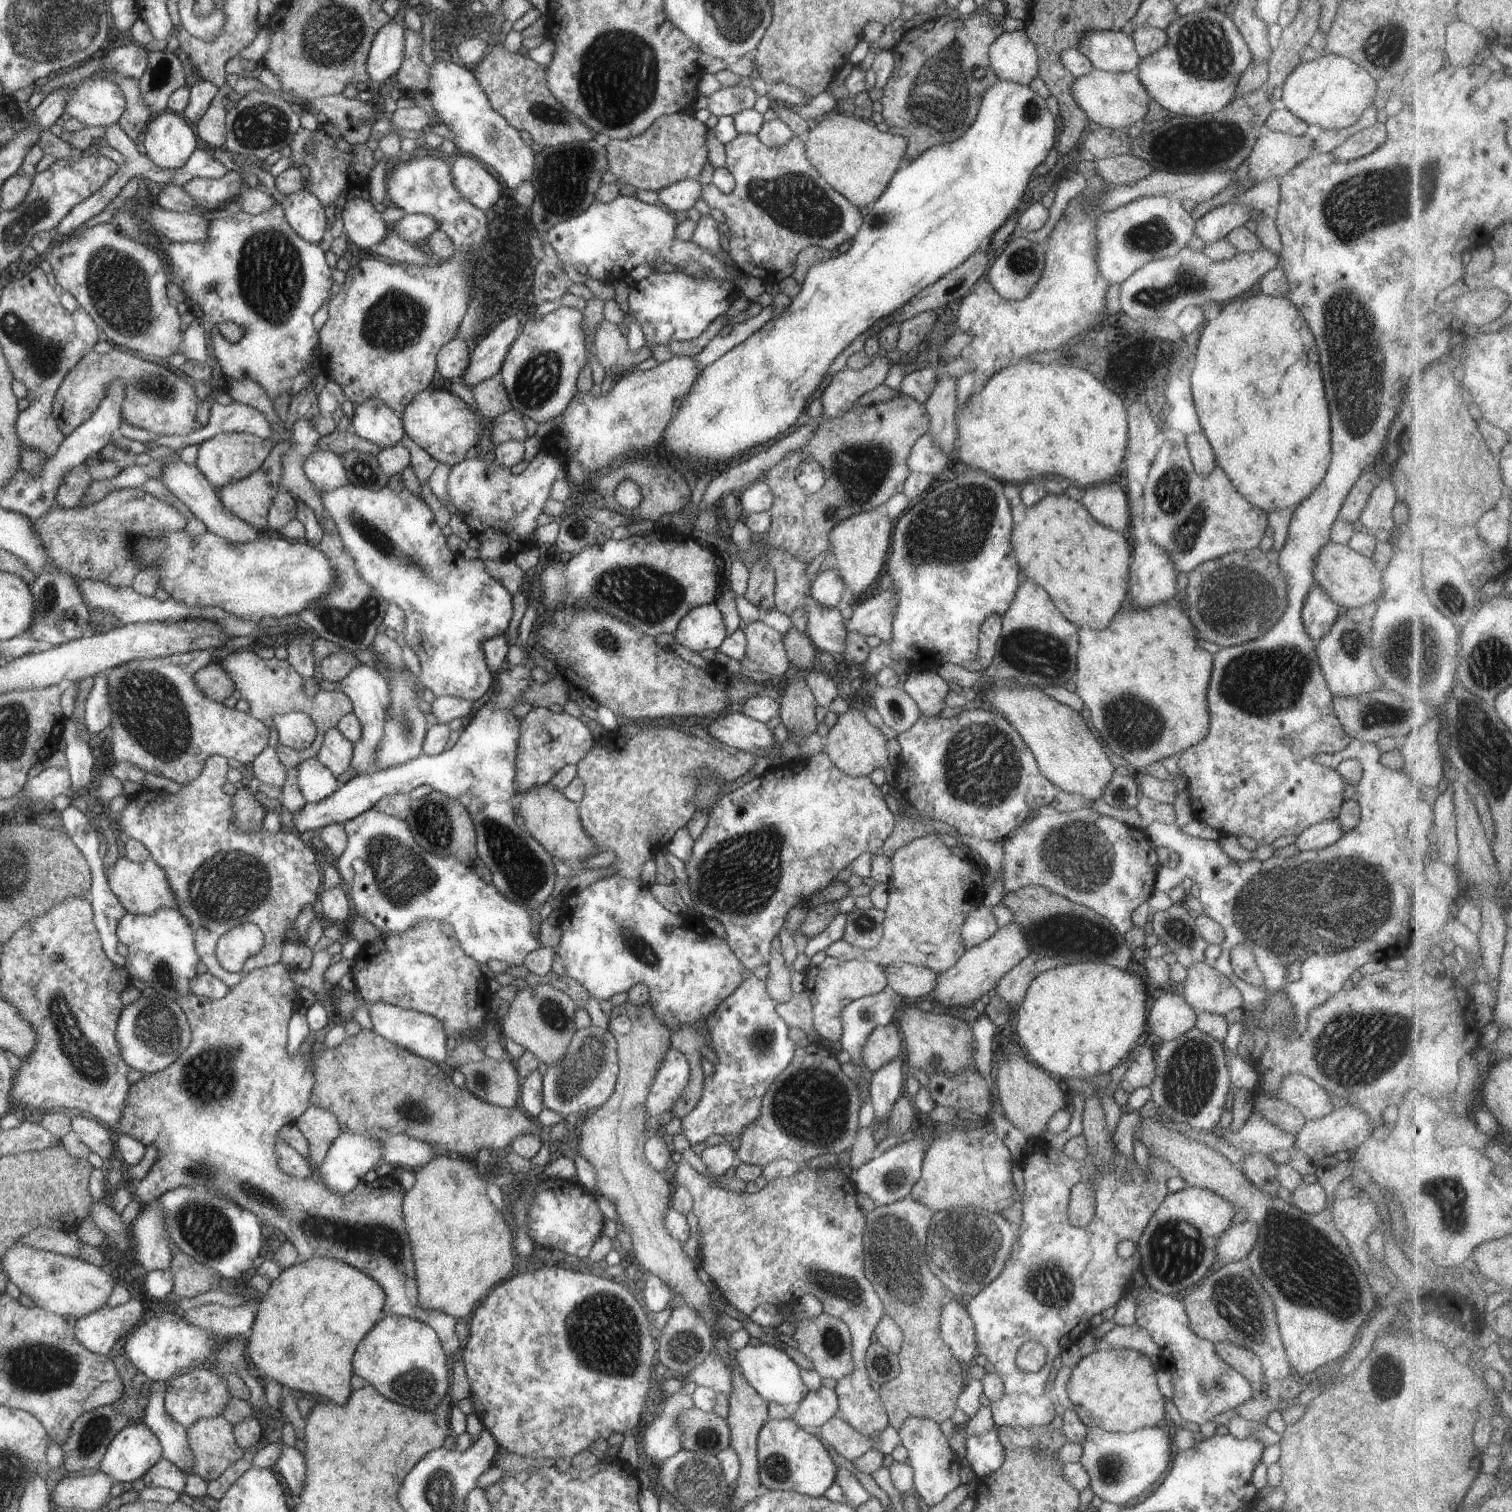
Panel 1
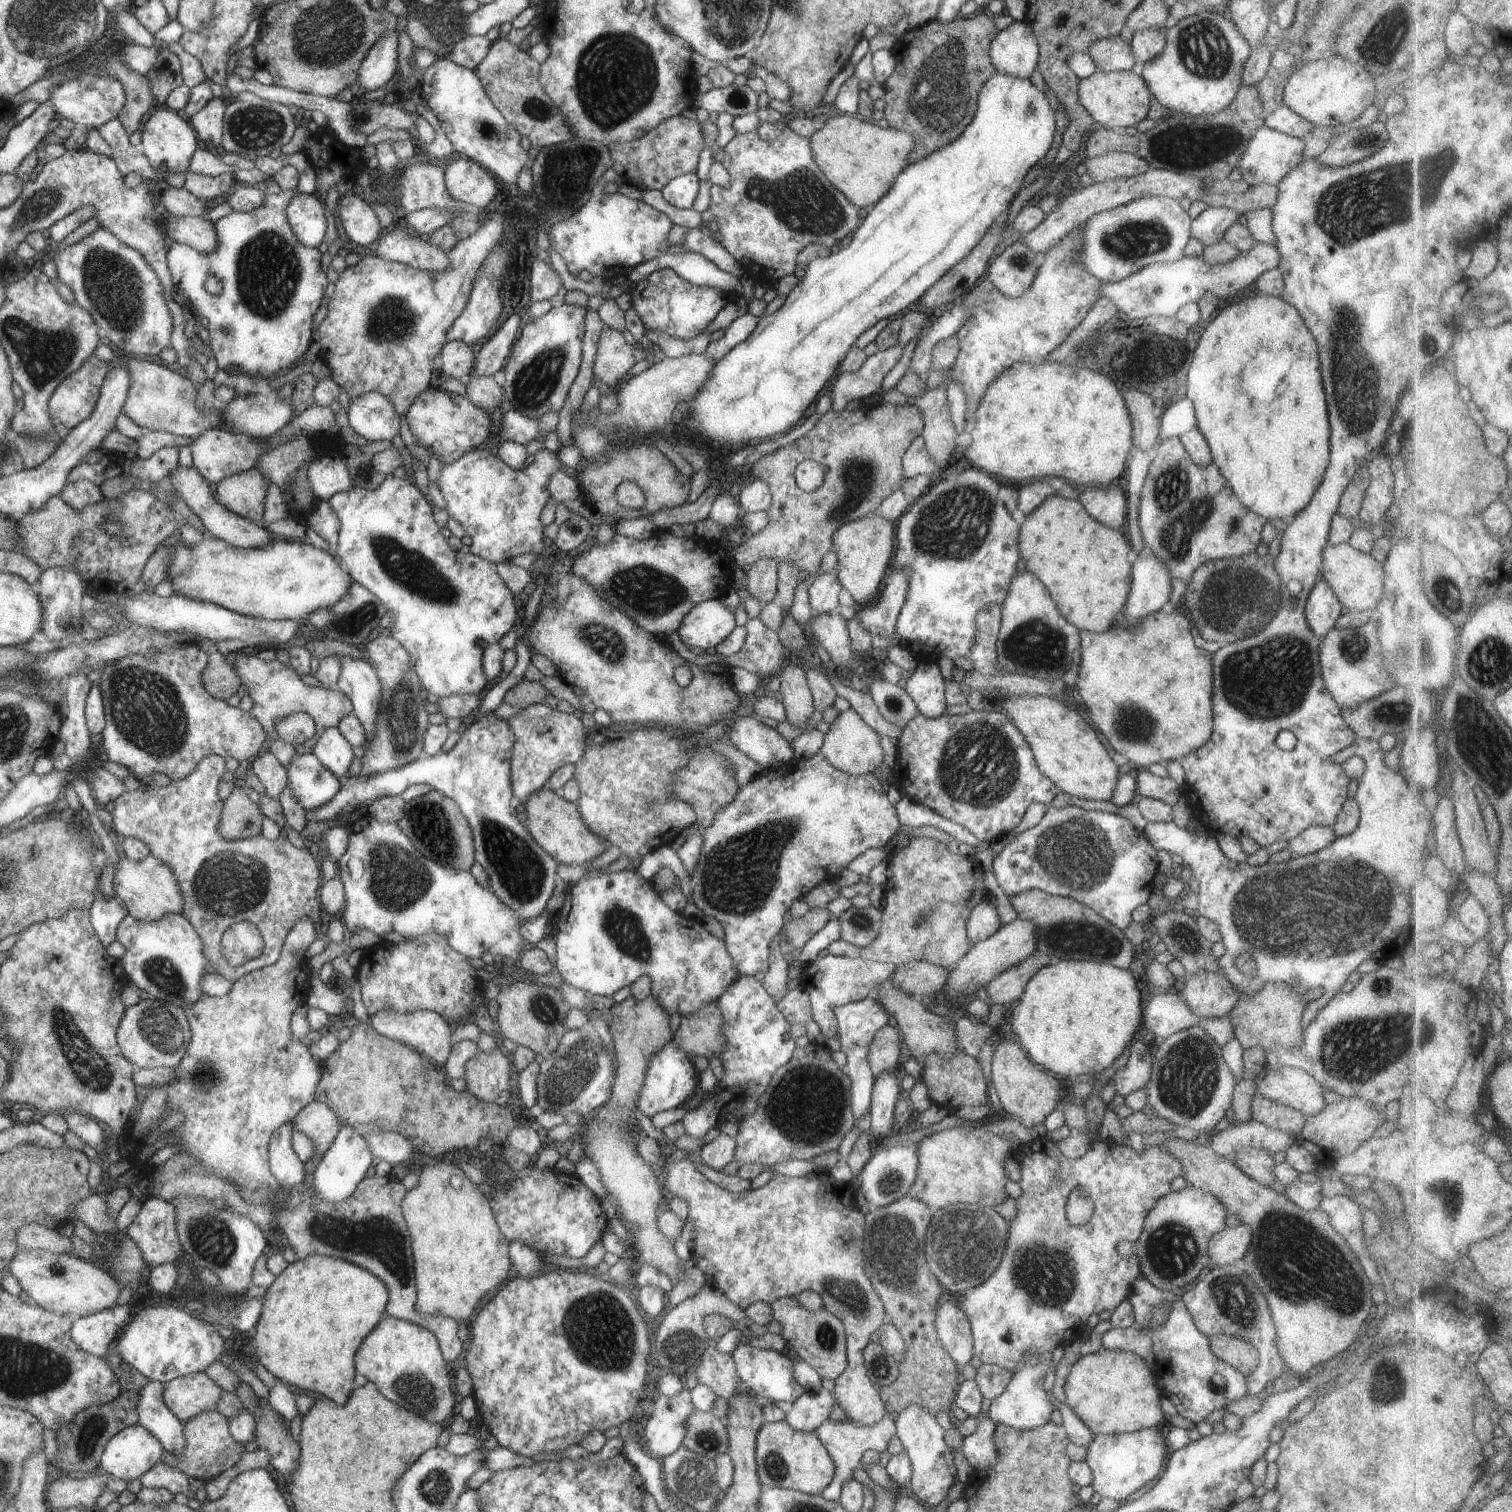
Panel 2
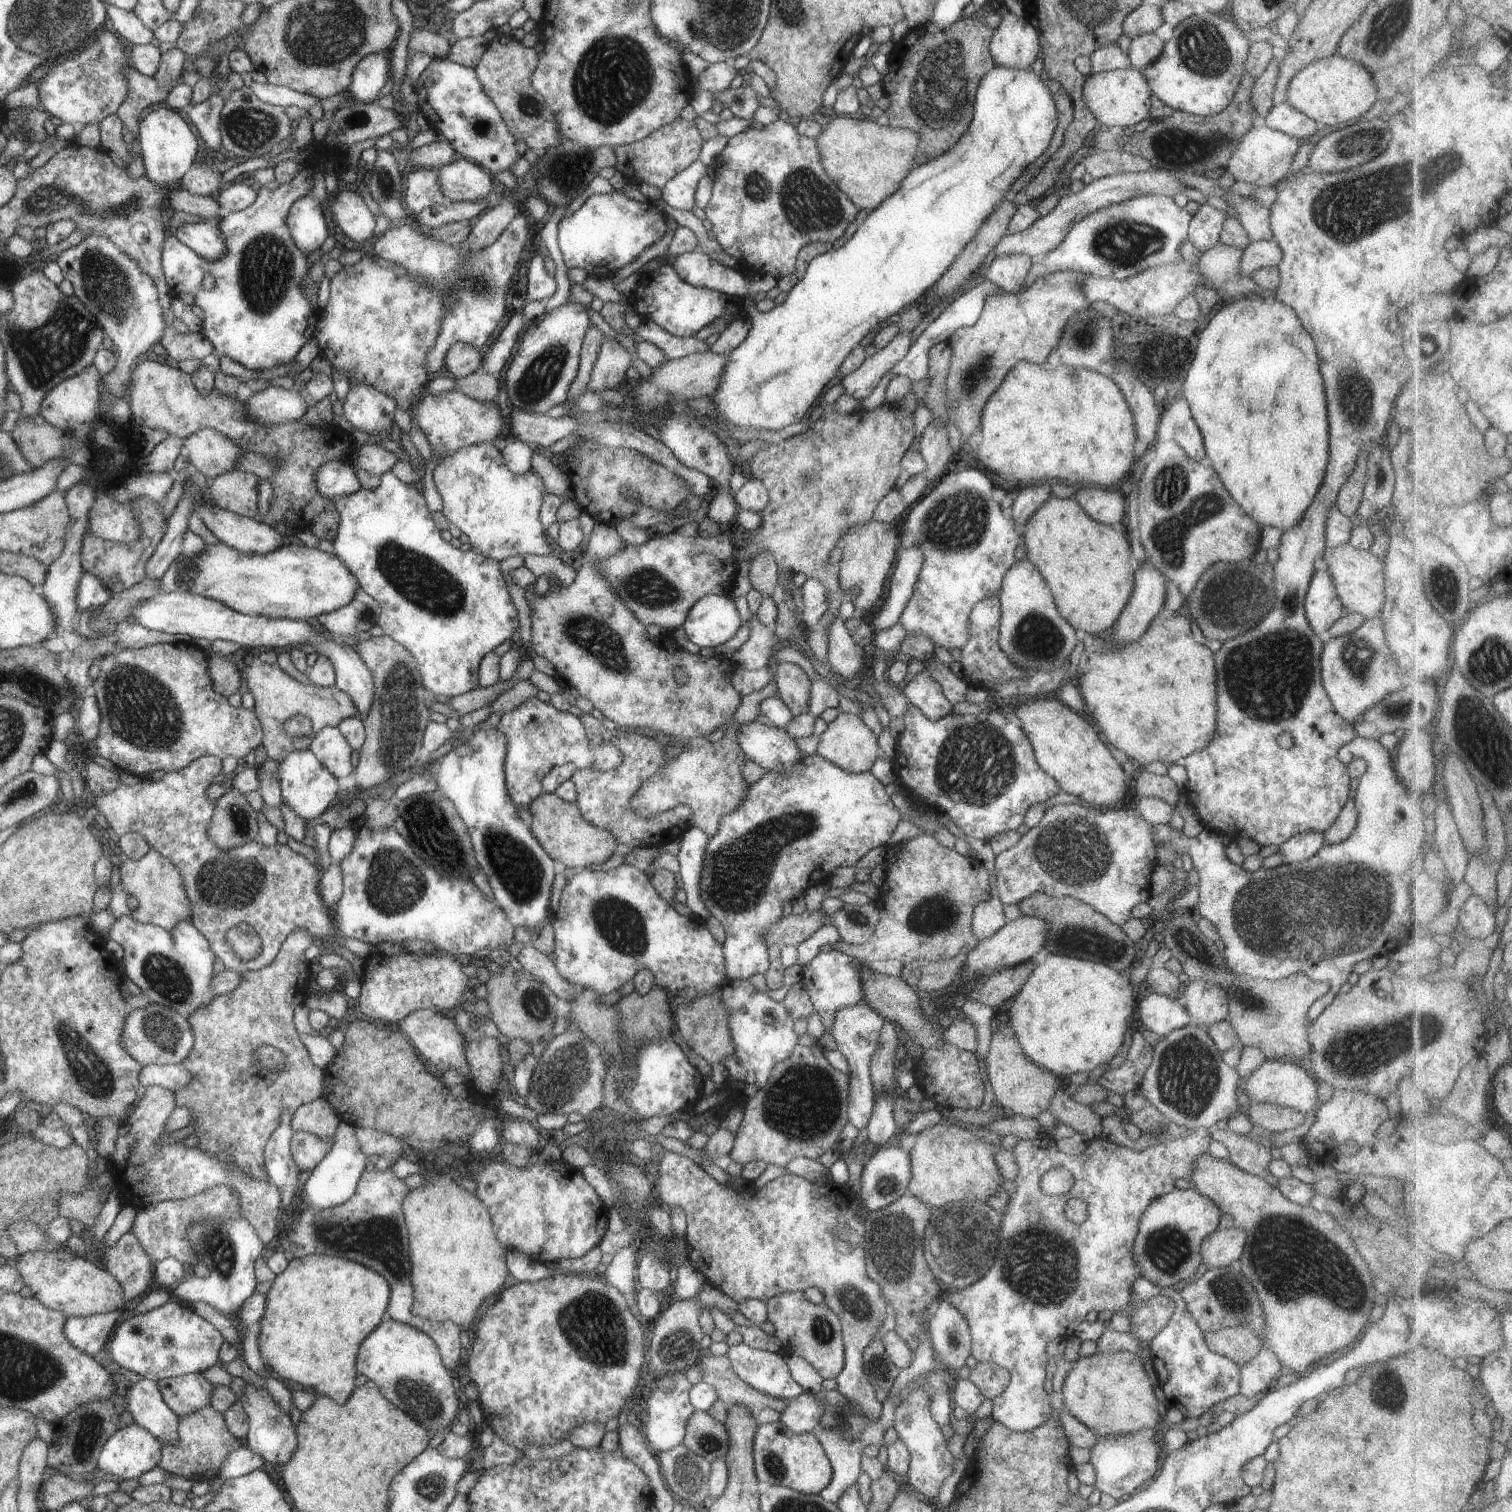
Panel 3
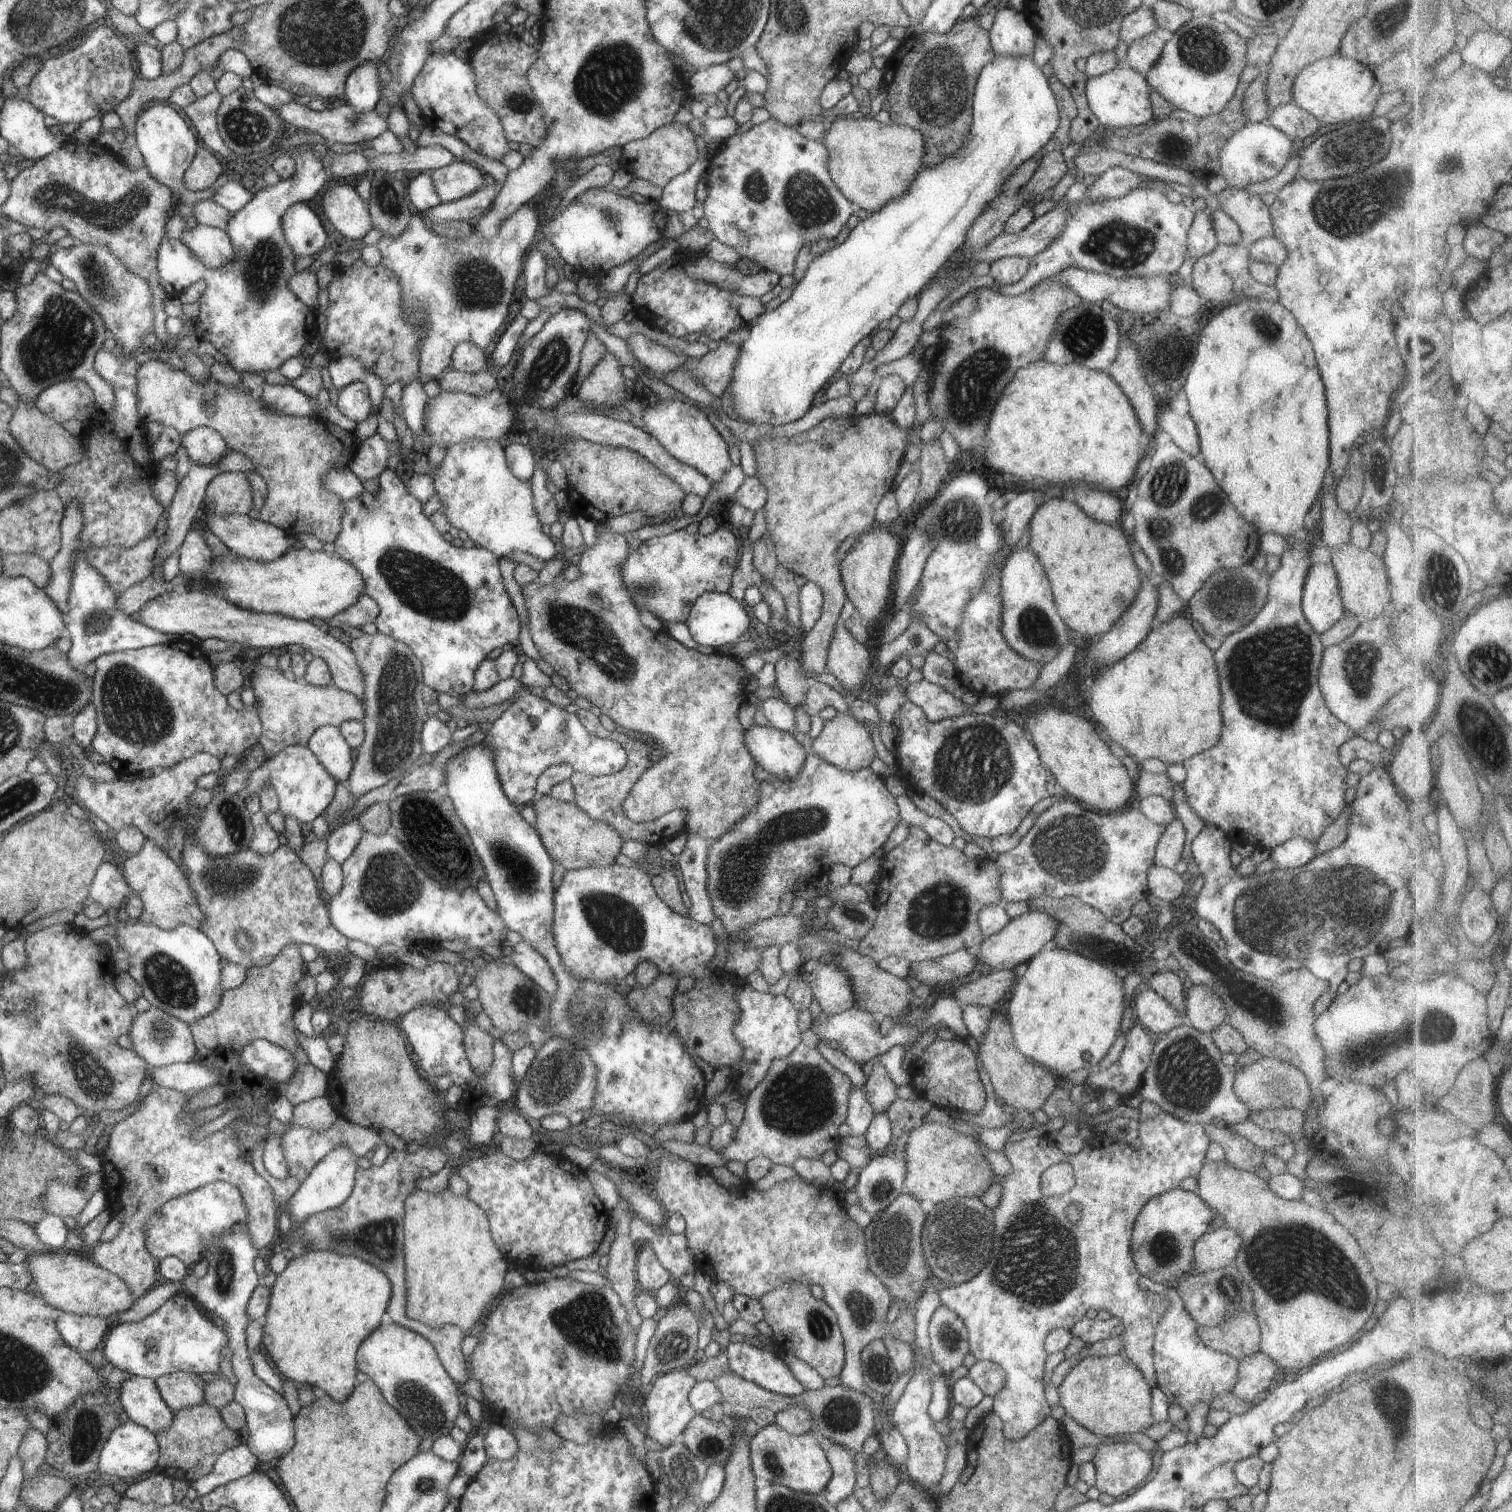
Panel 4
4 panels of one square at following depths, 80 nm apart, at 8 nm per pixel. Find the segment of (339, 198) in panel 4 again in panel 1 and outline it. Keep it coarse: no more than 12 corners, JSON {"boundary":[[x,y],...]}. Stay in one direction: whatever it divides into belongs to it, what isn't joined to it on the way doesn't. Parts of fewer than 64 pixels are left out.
{"boundary":[[351,195],[342,211],[347,239],[370,249],[388,232],[369,200]]}

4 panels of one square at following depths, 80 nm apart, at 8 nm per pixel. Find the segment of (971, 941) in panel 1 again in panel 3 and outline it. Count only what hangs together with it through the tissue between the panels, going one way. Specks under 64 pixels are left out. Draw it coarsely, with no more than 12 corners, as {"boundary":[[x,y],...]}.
{"boundary":[[999,896],[974,907],[972,930],[988,938],[1007,923]]}

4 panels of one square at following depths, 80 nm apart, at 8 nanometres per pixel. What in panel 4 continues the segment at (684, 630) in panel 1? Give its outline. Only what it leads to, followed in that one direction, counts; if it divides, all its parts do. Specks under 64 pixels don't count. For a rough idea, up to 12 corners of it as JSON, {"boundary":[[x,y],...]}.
{"boundary":[[705,592],[685,623],[696,644],[738,642],[755,621],[729,593]]}

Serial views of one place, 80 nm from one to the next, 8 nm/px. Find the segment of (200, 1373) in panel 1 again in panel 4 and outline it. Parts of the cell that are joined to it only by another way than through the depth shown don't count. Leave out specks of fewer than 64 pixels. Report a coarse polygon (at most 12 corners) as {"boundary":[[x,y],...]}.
{"boundary":[[196,1373],[155,1380],[174,1410],[201,1405],[207,1383]]}

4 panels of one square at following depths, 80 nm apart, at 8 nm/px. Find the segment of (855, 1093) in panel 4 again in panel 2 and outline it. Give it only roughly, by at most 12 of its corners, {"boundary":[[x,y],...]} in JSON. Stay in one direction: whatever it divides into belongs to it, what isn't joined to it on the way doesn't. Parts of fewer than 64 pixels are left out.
{"boundary":[[875,995],[836,1008],[857,1123],[876,1077],[867,1059],[890,1016]]}

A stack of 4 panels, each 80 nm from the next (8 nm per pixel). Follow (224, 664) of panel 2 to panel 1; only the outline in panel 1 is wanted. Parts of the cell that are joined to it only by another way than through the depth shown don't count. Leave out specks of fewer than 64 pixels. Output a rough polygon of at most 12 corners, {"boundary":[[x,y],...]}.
{"boundary":[[212,660],[195,672],[195,683],[211,701],[223,703],[234,681]]}

